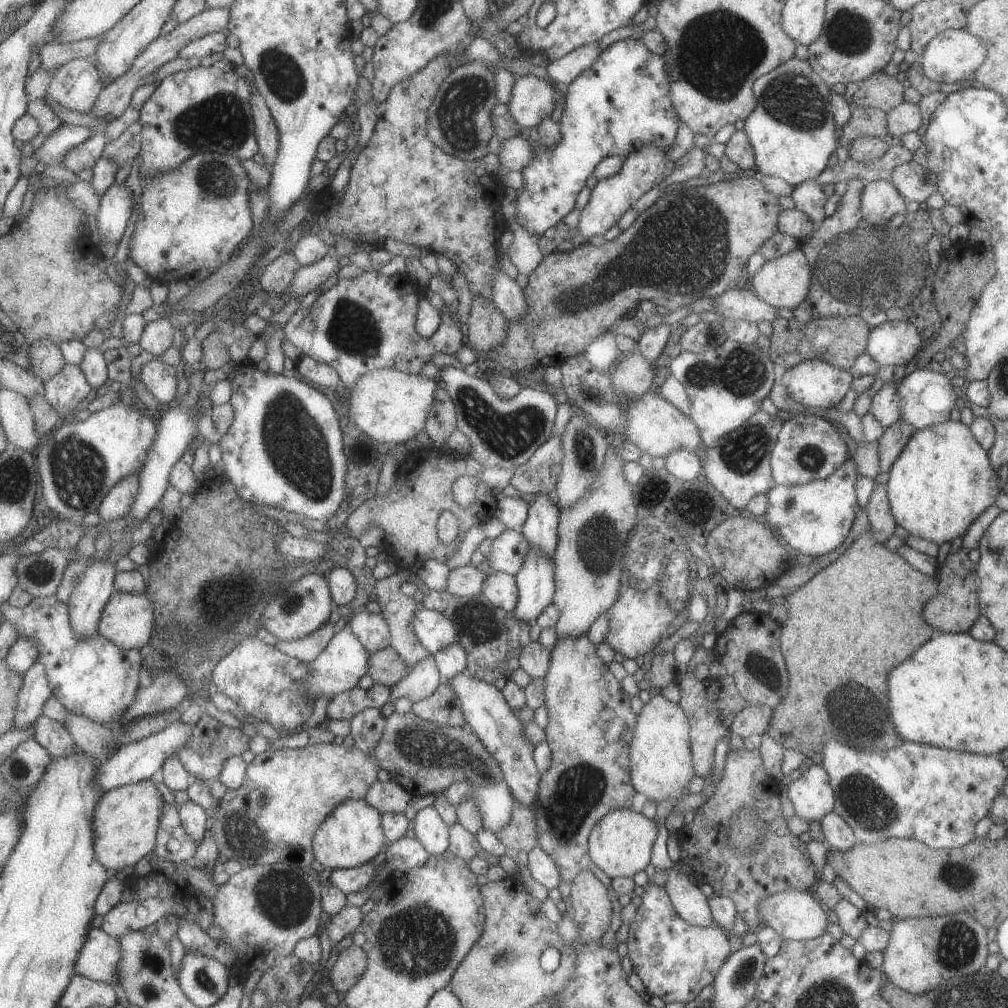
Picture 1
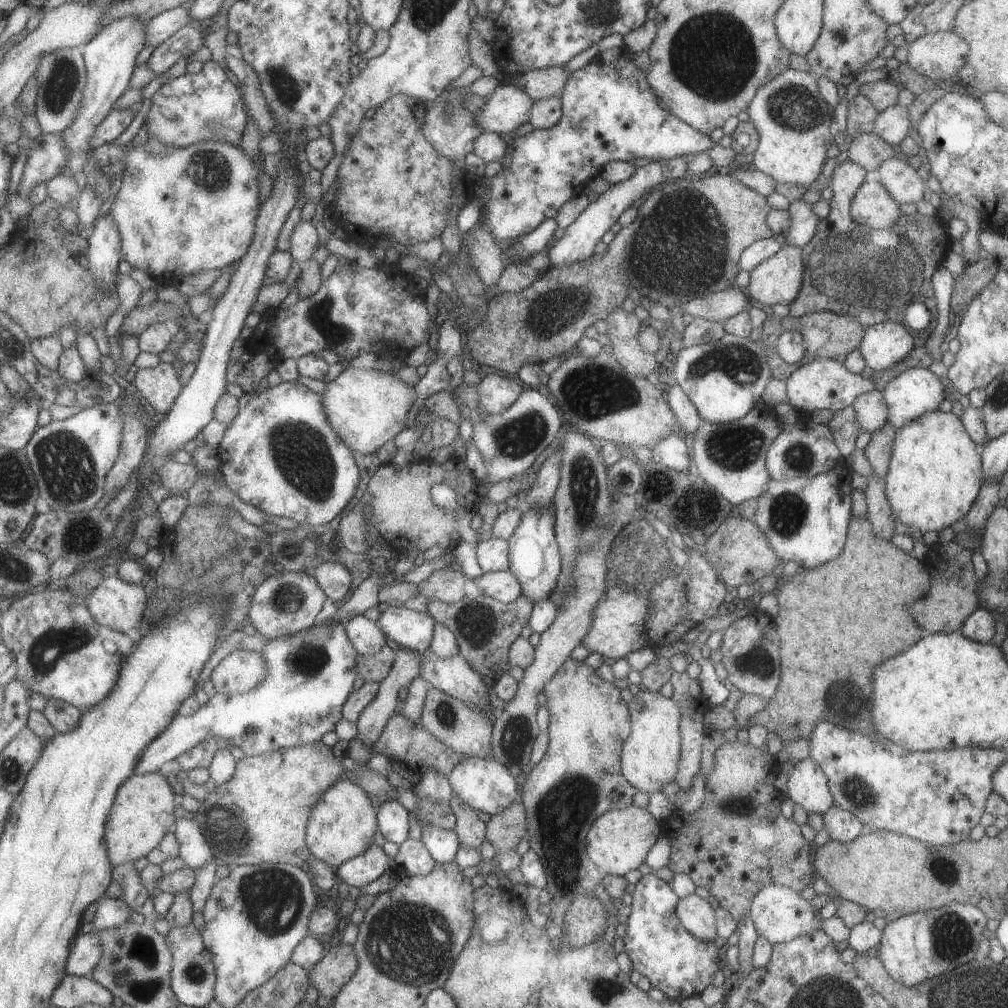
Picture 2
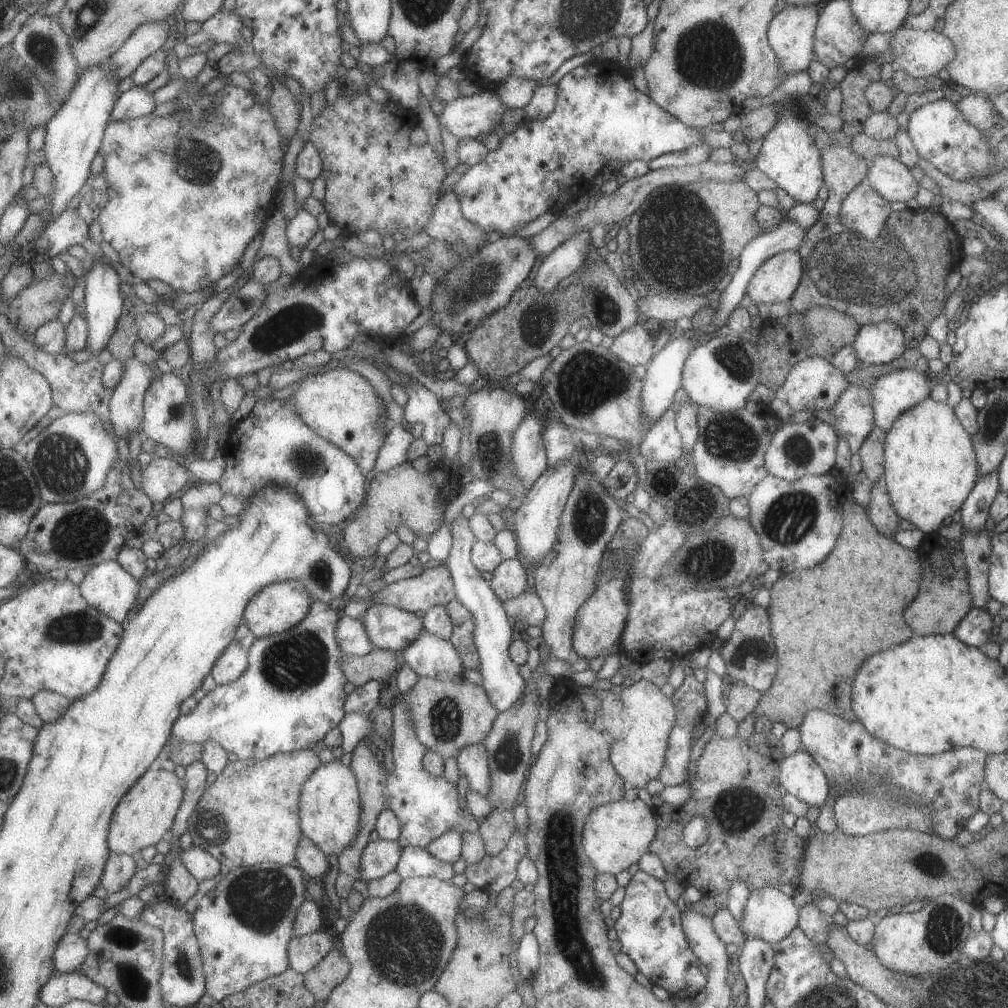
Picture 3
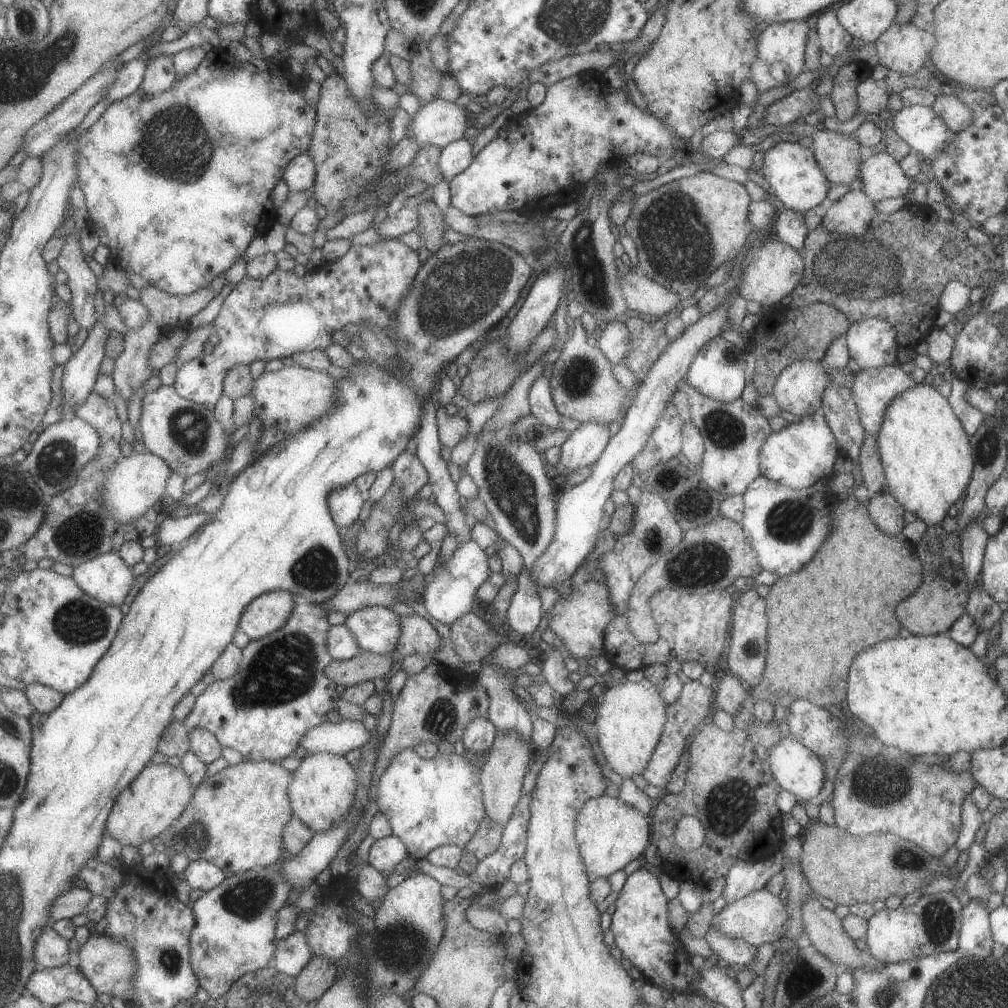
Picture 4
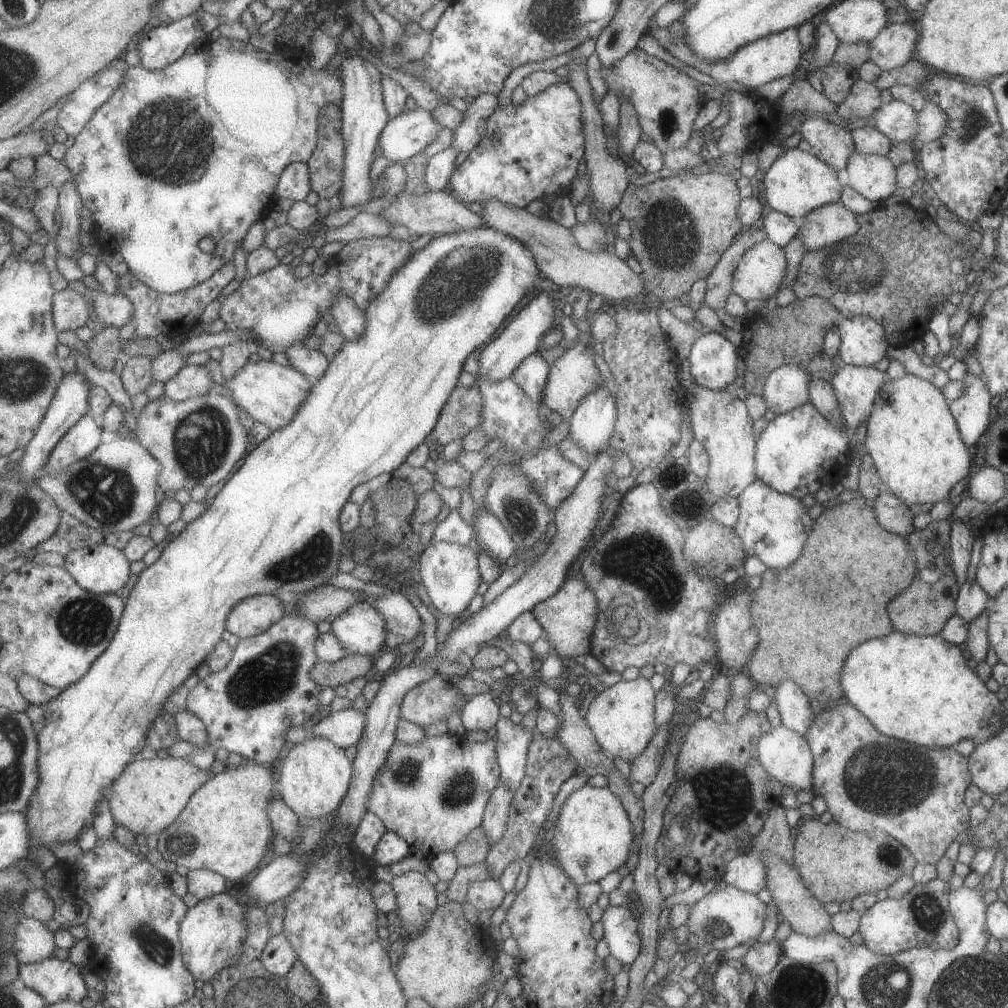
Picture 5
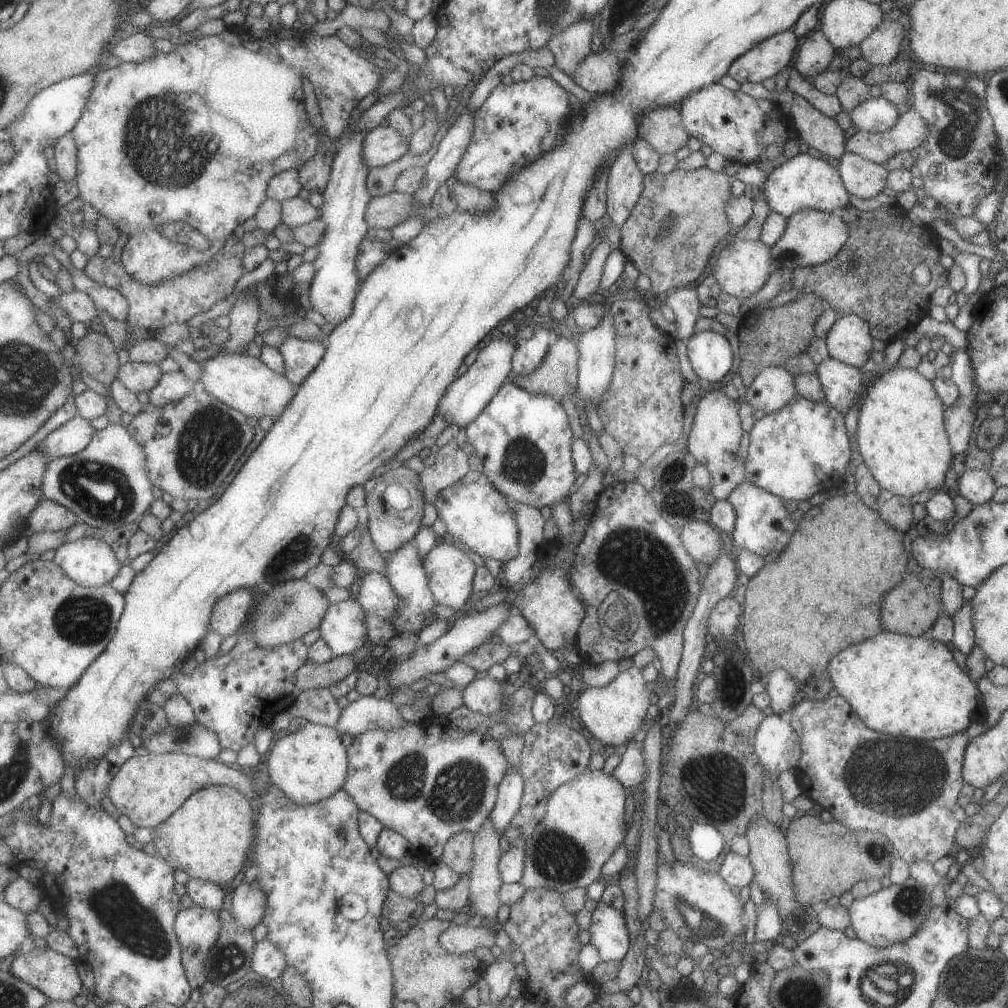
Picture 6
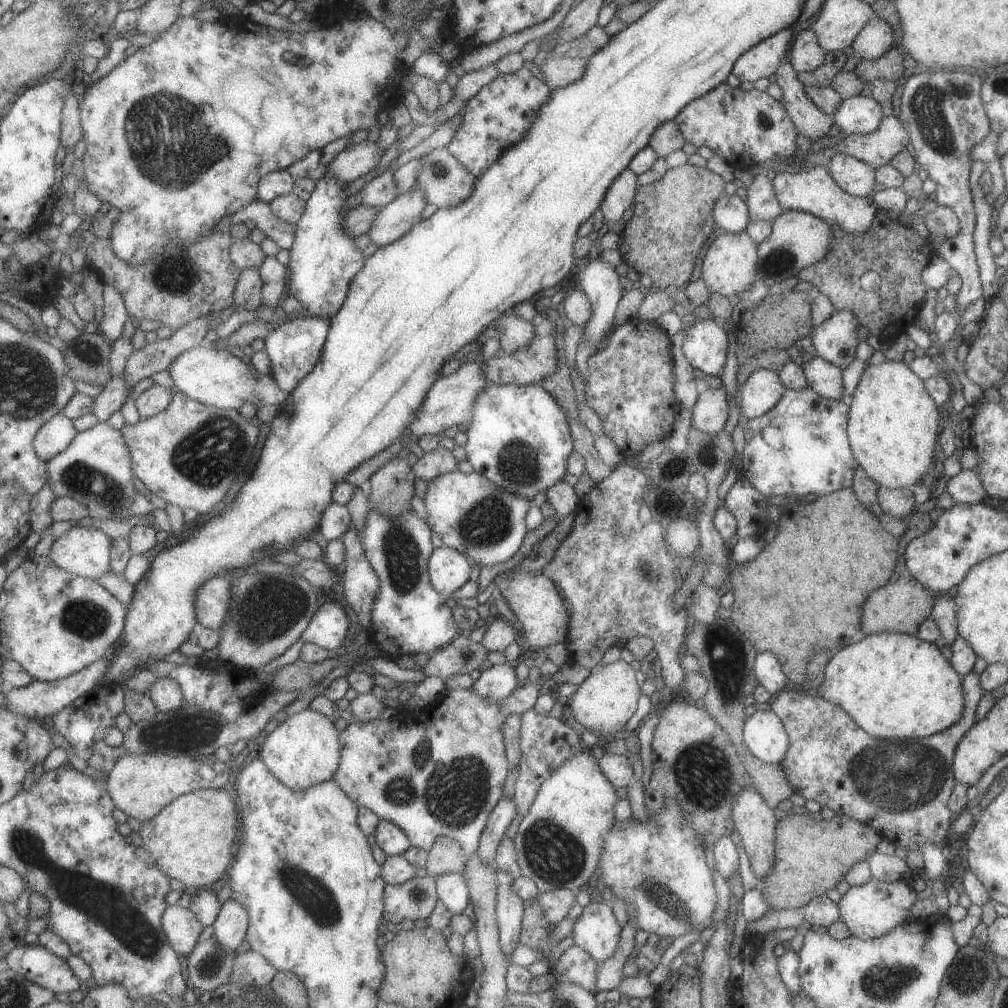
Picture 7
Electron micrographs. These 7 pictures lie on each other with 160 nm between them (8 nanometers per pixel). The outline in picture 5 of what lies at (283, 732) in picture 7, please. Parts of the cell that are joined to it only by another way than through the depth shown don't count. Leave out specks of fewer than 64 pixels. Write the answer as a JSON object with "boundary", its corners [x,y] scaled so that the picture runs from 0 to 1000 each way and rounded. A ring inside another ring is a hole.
{"boundary":[[[305,732],[303,736],[288,739],[276,756],[278,771],[276,778],[279,792],[300,812],[322,812],[335,807],[341,793],[345,791],[352,768],[351,755],[344,746],[324,732]]]}

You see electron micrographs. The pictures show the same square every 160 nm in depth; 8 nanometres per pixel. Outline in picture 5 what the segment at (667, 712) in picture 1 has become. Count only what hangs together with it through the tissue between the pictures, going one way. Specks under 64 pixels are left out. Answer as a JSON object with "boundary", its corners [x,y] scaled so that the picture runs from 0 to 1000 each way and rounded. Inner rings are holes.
{"boundary":[[[635,670],[626,677],[615,675],[606,682],[593,683],[593,689],[584,697],[579,714],[597,745],[607,753],[613,752],[622,757],[630,754],[651,726],[648,718],[650,692],[651,687],[644,675]]]}

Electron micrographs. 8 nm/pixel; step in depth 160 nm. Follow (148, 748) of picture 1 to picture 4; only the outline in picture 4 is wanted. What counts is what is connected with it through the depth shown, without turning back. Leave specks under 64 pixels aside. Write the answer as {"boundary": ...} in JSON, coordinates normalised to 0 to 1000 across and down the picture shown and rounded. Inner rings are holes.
{"boundary":[[[298,595],[281,623],[262,633],[249,634],[241,643],[237,667],[229,673],[215,674],[194,692],[191,706],[183,715],[186,723],[205,722],[215,730],[221,741],[236,745],[246,755],[278,756],[297,749],[300,746],[299,732],[313,720],[326,715],[326,706],[335,705],[339,694],[338,683],[322,667],[331,655],[325,641],[326,625],[329,623],[324,615],[326,608],[321,599]]]}

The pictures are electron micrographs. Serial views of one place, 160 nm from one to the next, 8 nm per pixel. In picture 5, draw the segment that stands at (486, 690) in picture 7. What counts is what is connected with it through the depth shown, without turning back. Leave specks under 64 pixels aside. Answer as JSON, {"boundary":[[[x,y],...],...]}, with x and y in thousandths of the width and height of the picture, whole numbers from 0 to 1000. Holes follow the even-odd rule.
{"boundary":[[[486,688],[464,691],[456,708],[461,726],[478,724],[487,727],[496,710],[495,700],[489,695],[490,690]]]}

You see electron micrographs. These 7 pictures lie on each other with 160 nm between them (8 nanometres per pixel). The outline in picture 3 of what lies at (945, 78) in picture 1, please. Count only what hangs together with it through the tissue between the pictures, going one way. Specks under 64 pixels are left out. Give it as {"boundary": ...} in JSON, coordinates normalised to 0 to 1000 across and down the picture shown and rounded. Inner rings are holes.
{"boundary":[[[894,25],[886,33],[882,44],[887,55],[885,63],[889,67],[896,68],[906,77],[917,78],[919,75],[929,74],[947,56],[945,43],[936,33],[929,30],[900,29]]]}

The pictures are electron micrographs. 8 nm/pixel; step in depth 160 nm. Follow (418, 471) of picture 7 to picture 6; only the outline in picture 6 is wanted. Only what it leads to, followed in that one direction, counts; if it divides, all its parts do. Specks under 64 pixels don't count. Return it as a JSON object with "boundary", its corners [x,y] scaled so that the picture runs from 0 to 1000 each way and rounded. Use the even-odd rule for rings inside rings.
{"boundary":[[[451,434],[447,435],[441,442],[438,442],[432,450],[428,462],[416,468],[416,478],[420,483],[422,499],[431,501],[436,486],[454,479],[466,466],[463,460],[463,450],[453,442]]]}

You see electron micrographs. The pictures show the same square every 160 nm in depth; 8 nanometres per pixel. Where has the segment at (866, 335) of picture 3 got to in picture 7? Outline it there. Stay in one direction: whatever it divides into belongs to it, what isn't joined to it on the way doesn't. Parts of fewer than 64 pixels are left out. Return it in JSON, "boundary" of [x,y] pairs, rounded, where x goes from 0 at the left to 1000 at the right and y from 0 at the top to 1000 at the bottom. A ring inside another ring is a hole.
{"boundary":[[[827,308],[817,319],[807,323],[805,340],[809,344],[811,354],[837,366],[848,356],[851,317],[840,308]]]}

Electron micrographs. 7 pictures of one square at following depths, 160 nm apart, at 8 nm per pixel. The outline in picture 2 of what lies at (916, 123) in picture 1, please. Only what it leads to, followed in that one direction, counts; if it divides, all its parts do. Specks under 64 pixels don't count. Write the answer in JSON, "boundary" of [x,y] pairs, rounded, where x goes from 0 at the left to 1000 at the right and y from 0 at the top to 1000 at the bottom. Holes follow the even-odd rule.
{"boundary":[[[888,103],[878,109],[871,110],[865,131],[880,143],[889,146],[900,135],[902,126],[900,106]]]}

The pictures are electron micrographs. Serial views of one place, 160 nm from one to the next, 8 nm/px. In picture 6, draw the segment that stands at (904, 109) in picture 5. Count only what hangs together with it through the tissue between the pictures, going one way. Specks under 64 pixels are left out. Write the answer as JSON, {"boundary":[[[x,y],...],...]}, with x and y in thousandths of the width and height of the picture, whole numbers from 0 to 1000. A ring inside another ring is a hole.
{"boundary":[[[875,96],[860,97],[840,111],[845,128],[854,131],[879,131],[890,119],[890,109]]]}

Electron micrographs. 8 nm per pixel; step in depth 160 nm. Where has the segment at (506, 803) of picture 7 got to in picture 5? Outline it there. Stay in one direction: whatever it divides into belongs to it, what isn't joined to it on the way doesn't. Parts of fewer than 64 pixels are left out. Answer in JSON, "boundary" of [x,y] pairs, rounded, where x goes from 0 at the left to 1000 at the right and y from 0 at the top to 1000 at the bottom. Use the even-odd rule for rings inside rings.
{"boundary":[[[496,709],[487,730],[491,738],[495,773],[501,776],[507,788],[511,788],[520,770],[523,740],[529,728],[523,722],[509,718],[505,712]]]}

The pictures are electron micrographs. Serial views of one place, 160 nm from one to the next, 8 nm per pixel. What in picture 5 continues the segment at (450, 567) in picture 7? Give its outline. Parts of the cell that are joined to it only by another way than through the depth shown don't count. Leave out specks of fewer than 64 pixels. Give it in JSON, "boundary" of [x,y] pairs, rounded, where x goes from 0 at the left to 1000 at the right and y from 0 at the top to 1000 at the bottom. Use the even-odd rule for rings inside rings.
{"boundary":[[[427,537],[411,561],[411,567],[413,575],[420,579],[428,599],[434,604],[434,609],[453,614],[463,607],[464,599],[477,577],[473,562],[473,549],[464,542]]]}

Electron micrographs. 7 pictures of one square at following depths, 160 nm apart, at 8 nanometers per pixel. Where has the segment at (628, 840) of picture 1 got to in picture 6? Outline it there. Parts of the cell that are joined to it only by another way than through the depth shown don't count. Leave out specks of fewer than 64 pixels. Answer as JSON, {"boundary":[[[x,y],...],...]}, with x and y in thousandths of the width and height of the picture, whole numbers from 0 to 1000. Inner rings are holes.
{"boundary":[[[578,764],[568,774],[555,778],[541,796],[541,810],[531,817],[529,825],[521,831],[520,859],[514,874],[521,882],[539,881],[557,887],[570,882],[580,882],[596,872],[596,859],[619,834],[620,820],[620,784],[605,768],[596,764]]]}

